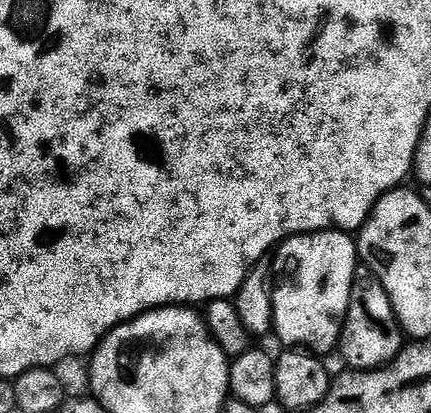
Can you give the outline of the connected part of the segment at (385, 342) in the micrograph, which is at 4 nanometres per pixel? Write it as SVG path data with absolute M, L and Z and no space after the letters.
M357 265L350 304L344 317L344 327L340 329L338 343L338 354L344 357L343 365L349 370L378 370L398 357L405 342L400 322L390 304L390 296L386 296L386 288L382 288L382 280L374 276L370 267Z

